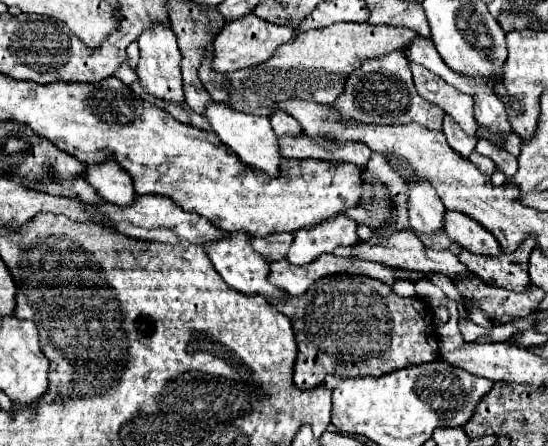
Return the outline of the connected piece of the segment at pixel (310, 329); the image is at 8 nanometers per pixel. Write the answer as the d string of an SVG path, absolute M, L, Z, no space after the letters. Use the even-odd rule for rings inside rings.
M321 278L301 298L271 304L277 304L275 308L293 324L299 346L293 382L299 390L323 386L327 374L339 378L383 376L399 368L439 360L431 308L423 300L397 296L373 278Z

